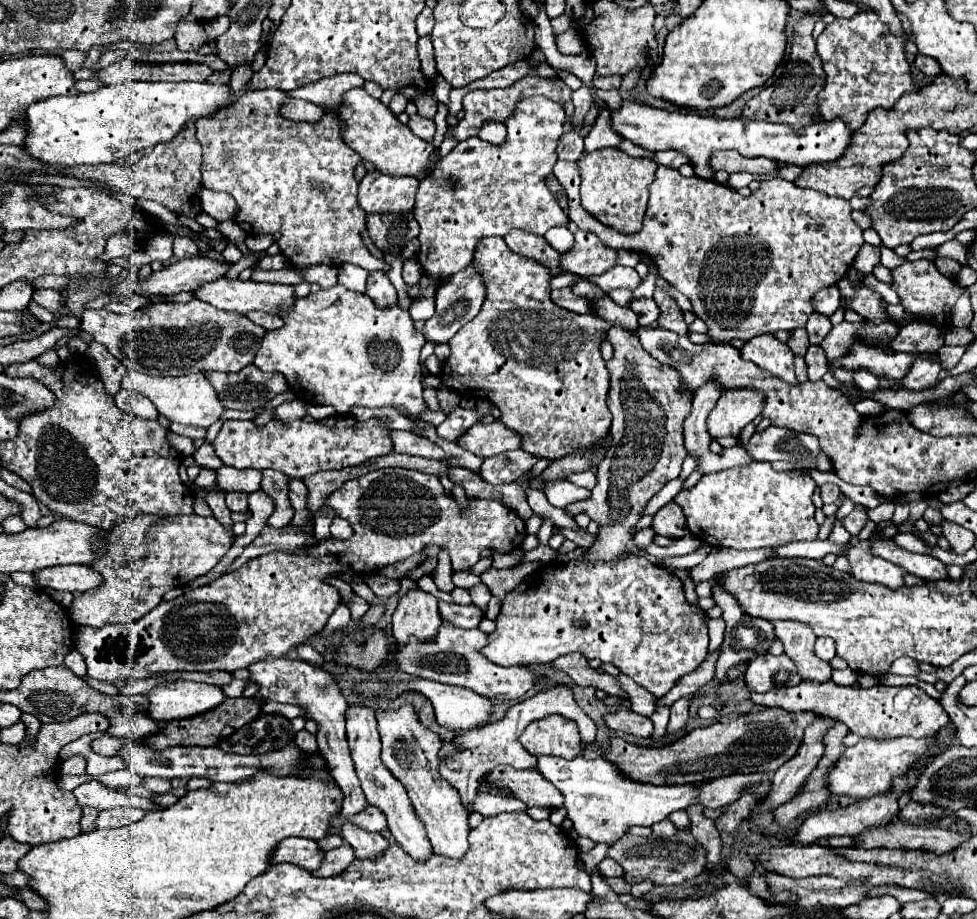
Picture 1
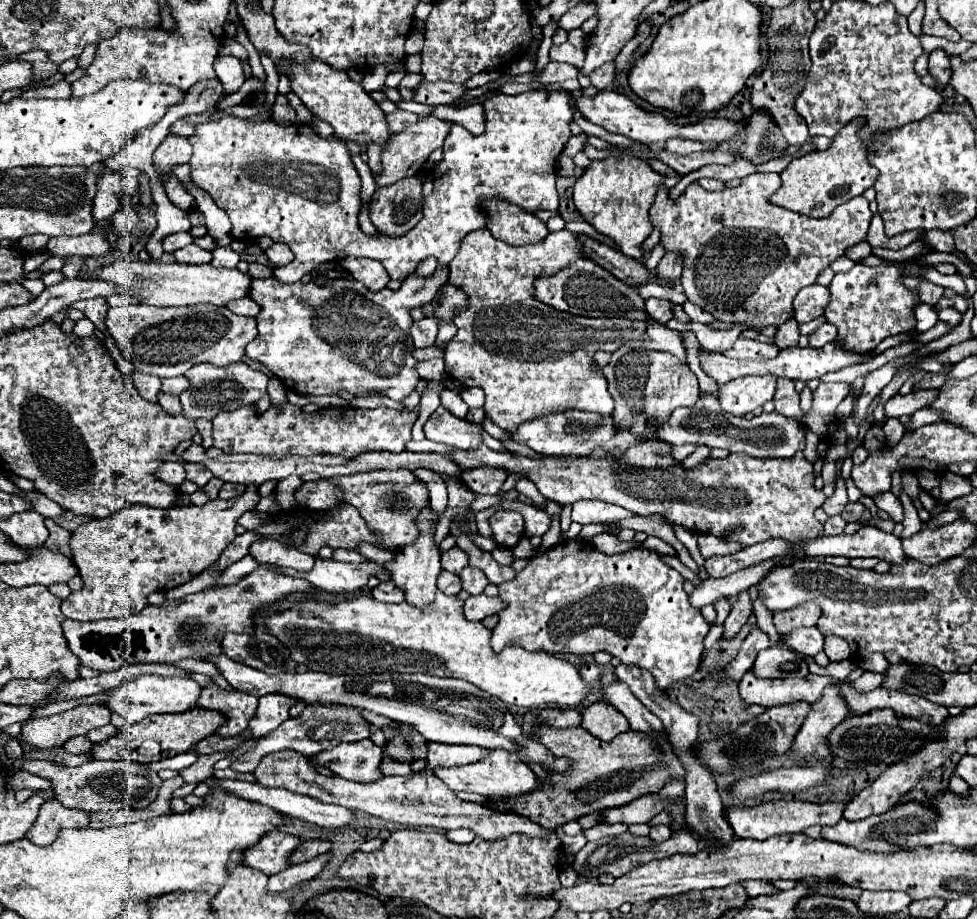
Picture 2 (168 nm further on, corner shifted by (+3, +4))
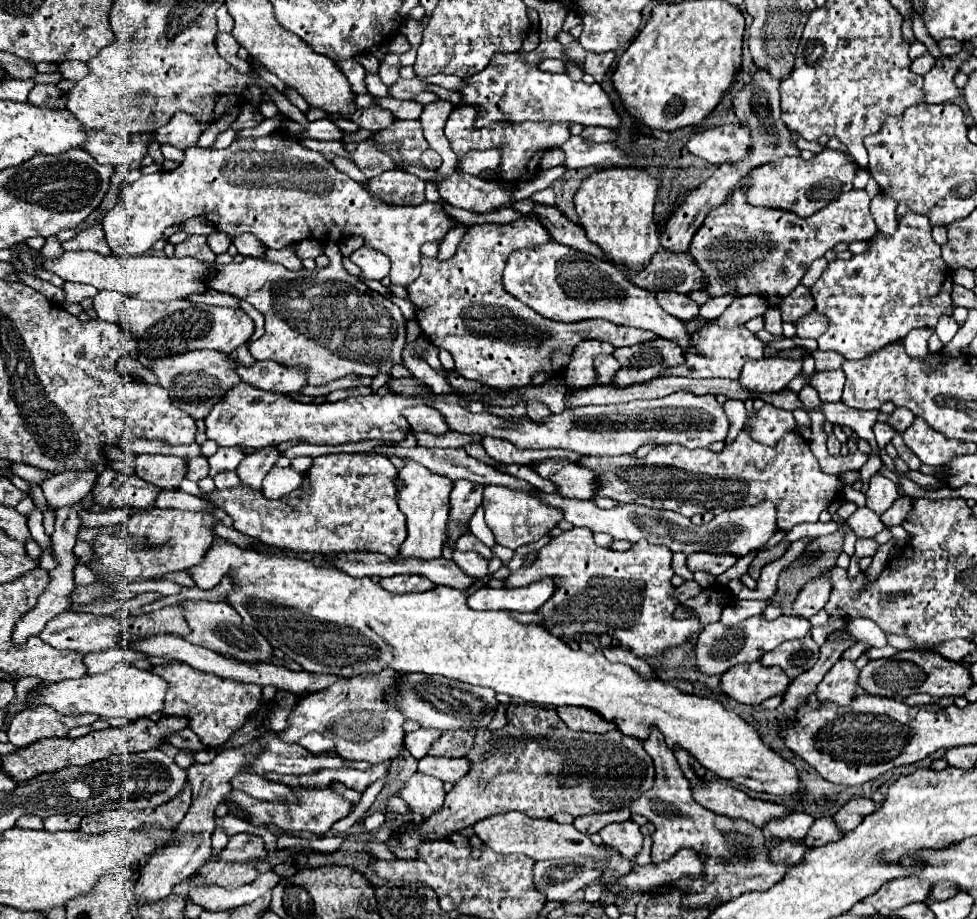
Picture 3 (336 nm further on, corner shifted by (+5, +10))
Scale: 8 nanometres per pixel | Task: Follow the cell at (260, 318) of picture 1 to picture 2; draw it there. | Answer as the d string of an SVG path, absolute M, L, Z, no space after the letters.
M243 298L243 300L235 300L229 302L227 308L239 316L257 316L259 314L259 304L251 302L251 298Z

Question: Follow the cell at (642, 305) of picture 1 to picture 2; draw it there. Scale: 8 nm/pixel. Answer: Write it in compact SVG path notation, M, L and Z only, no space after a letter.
M647 298L645 300L645 310L647 310L647 316L657 320L657 322L669 322L673 318L671 314L671 302L667 300L659 300L659 298Z

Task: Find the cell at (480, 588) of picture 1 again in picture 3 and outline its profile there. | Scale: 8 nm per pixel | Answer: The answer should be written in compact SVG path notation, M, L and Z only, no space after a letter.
M455 548L453 550L453 562L463 572L467 572L469 576L473 576L477 580L485 578L485 574L487 574L487 560L481 554L477 554L477 552L461 552L461 550Z

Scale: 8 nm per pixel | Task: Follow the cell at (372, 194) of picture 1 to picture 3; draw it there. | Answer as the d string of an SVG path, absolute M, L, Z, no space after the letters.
M339 114L329 115L329 119L337 125L339 130L343 130L343 132L357 132L357 130L359 130L355 122L351 122L349 118L343 118L343 116Z

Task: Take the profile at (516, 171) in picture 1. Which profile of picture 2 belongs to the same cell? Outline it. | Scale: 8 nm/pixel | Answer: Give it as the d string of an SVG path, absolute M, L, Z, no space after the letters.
M529 90L529 92L515 94L515 96L499 94L499 96L493 96L493 98L485 100L483 106L485 106L485 110L487 110L487 130L485 130L485 134L473 136L471 132L467 132L465 128L461 128L461 126L457 126L457 124L451 128L451 132L449 132L449 136L447 136L447 140L445 140L445 144L443 144L443 158L441 158L441 162L427 174L427 178L425 178L425 182L423 182L423 202L421 202L421 204L423 204L423 218L421 218L421 222L419 222L407 236L399 236L399 238L391 238L391 236L383 236L383 234L367 236L367 234L361 232L359 222L357 222L357 216L359 216L359 190L361 190L361 178L359 178L359 174L357 174L357 170L355 170L355 166L353 166L353 162L351 162L351 152L349 152L347 144L345 144L341 138L337 138L337 136L323 138L323 136L319 136L319 134L311 128L311 124L309 124L309 126L307 126L307 124L287 124L287 126L285 126L285 124L277 124L277 122L273 122L273 120L253 122L253 120L249 120L249 118L239 118L239 116L235 116L235 114L223 114L223 116L217 118L217 120L209 120L209 122L205 122L205 124L197 124L197 126L195 126L195 134L189 138L189 142L191 142L191 146L193 146L193 160L189 162L189 165L191 166L191 178L193 178L193 182L195 182L197 186L201 186L201 188L213 198L213 202L215 202L221 210L227 212L227 216L231 218L231 224L233 224L231 234L233 234L237 240L247 242L247 240L255 240L255 238L261 238L261 236L269 236L269 238L273 238L273 242L287 244L287 246L293 250L293 254L295 254L294 260L288 265L279 267L276 271L275 269L273 271L273 276L277 278L279 282L283 282L283 284L287 284L287 282L291 282L291 284L293 284L293 282L299 282L305 274L309 274L311 270L315 270L315 266L325 264L325 262L335 262L335 260L339 262L339 260L343 260L343 258L347 258L347 256L379 260L379 262L385 266L385 270L387 270L391 279L402 282L409 274L415 272L417 264L419 264L421 260L425 260L425 258L429 258L429 256L435 256L435 258L439 260L439 264L447 266L447 264L455 258L455 254L457 254L457 250L459 250L459 244L461 244L461 238L463 238L463 236L467 236L469 232L473 232L473 230L477 230L477 228L487 228L489 214L483 210L483 202L487 202L487 200L491 200L491 198L511 202L511 204L515 204L515 206L519 206L521 210L531 212L531 214L535 214L537 210L557 210L557 208L559 208L559 198L557 198L557 190L555 190L555 162L557 162L559 154L563 152L565 142L567 142L569 136L571 136L569 122L573 120L573 112L571 112L567 94L565 94L565 92L547 92L547 90L545 90L545 92L541 92L541 90Z

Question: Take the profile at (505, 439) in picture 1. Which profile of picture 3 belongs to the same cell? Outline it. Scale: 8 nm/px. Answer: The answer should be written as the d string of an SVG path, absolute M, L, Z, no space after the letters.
M425 404L405 408L405 418L409 420L409 426L413 432L429 432L429 434L449 432L449 426L445 424L443 416L435 408Z

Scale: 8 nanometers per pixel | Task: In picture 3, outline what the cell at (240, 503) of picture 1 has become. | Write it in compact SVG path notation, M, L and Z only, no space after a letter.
M219 472L213 480L215 480L215 486L217 486L219 490L223 490L223 488L233 488L233 486L239 484L237 472Z

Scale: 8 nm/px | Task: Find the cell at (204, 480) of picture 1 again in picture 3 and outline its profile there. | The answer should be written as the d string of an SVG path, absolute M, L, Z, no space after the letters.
M207 458L191 460L191 462L189 462L189 470L187 470L187 478L197 482L197 480L201 480L201 478L207 476L207 470L209 470L209 466L207 466Z

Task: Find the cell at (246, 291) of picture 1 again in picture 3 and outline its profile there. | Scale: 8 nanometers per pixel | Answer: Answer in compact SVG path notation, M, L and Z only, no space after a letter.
M63 252L57 260L43 260L43 270L57 274L67 282L91 284L97 290L115 290L127 298L139 300L181 300L191 294L205 292L205 276L209 274L209 264L193 258L167 258L167 256L101 256L97 252Z

